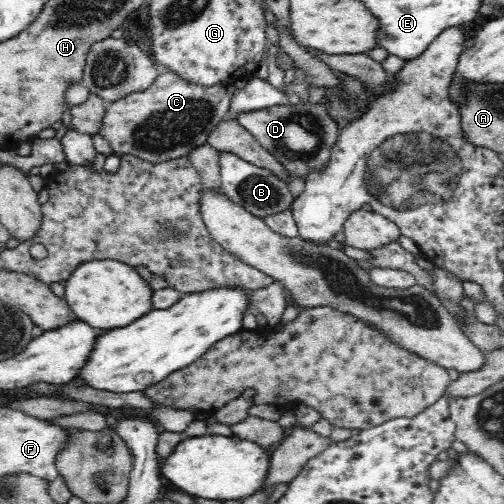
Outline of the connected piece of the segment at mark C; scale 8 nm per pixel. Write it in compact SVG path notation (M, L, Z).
M169 70L159 74L150 88L109 104L99 134L118 156L133 155L148 162L187 157L192 150L207 143L212 130L228 118L236 89L232 82L214 86L194 84Z

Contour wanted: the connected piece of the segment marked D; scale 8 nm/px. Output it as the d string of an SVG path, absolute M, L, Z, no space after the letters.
M298 100L274 105L263 110L242 112L235 120L264 148L278 159L292 175L306 178L315 169L322 169L338 141L339 126L320 103L303 104Z

